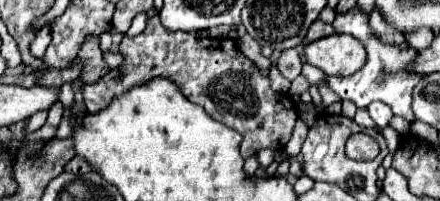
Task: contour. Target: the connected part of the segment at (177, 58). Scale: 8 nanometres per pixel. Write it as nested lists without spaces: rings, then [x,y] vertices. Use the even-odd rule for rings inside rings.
[[[154,16],[148,20],[142,34],[134,38],[124,36],[120,52],[126,58],[118,68],[110,70],[100,82],[84,86],[84,102],[88,112],[98,112],[118,94],[162,76],[172,80],[190,102],[200,104],[214,120],[242,134],[242,158],[250,158],[262,148],[284,150],[288,144],[298,120],[296,102],[284,94],[282,106],[278,94],[270,88],[268,78],[254,68],[232,38],[198,38],[188,32],[170,32],[162,28],[160,18]]]

